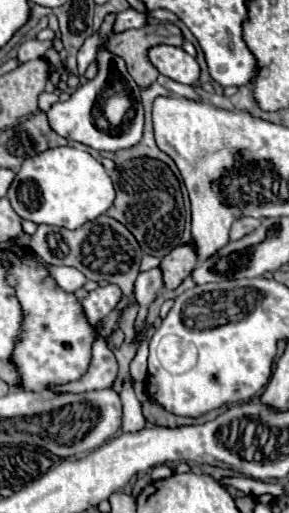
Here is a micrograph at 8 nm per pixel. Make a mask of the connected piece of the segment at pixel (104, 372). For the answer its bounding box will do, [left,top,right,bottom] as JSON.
[53,337,119,393]

